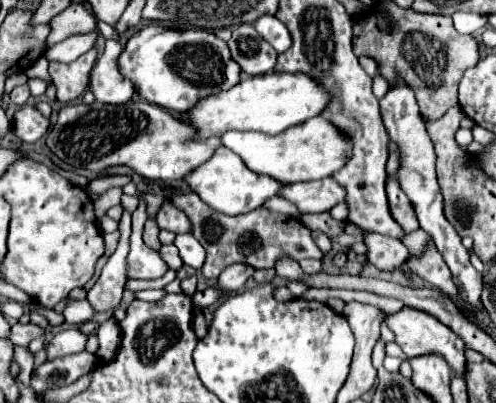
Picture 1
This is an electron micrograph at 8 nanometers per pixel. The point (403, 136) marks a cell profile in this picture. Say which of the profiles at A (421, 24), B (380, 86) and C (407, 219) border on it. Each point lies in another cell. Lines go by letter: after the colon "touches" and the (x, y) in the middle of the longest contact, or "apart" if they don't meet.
A: touches (413, 93)
B: touches (386, 91)
C: touches (408, 200)

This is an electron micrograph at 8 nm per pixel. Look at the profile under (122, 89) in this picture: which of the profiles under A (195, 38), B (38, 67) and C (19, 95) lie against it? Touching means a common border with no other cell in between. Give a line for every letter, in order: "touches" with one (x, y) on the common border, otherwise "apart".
A: touches (123, 73)
B: apart
C: apart

